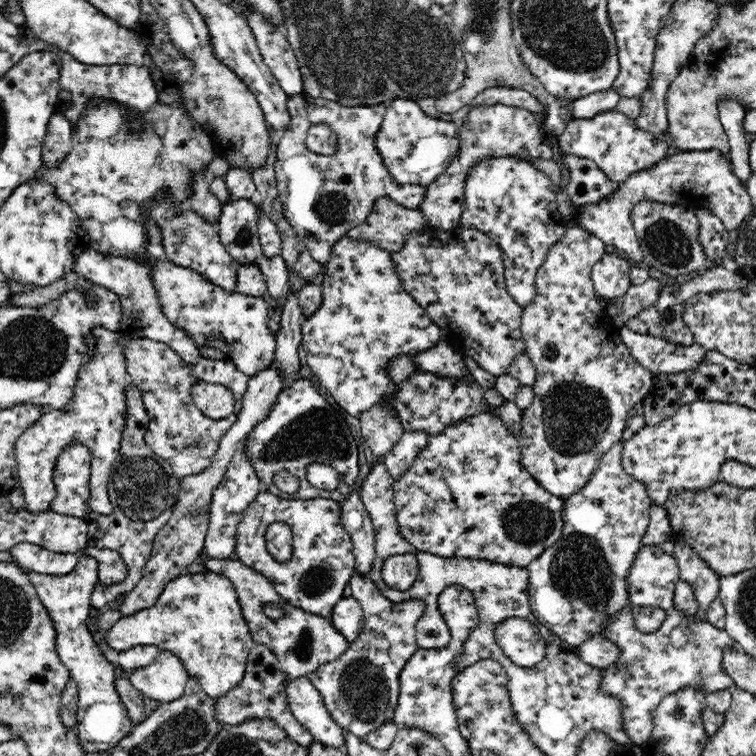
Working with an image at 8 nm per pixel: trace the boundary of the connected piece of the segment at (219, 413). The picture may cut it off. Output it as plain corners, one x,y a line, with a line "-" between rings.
196,380
192,390
193,403
206,416
220,420
230,416
235,406
233,393
222,385

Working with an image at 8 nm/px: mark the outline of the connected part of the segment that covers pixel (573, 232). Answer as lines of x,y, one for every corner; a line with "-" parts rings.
568,219
566,232
562,240
558,240
554,247
550,248
549,254
542,262
542,266
537,270
536,276
536,296
523,309
521,316
521,336
525,342
525,354
530,357
532,364
536,367
536,380
531,386
534,392
532,404
523,409
521,429
516,435
521,448
522,466
542,485
548,492
554,496
565,498
576,491
582,490
590,480
596,470
599,458
606,454
613,447
613,444
622,439
622,432
626,428
626,418
630,410
637,406
649,394
650,387
653,386
653,374
648,369
642,367
640,363
633,358
628,347
623,343
620,336
619,327
614,324
614,320
600,307
599,294
596,293
593,280
591,279
591,270
594,264
598,263
606,253
606,244
597,236
590,234
585,228
580,228
573,219

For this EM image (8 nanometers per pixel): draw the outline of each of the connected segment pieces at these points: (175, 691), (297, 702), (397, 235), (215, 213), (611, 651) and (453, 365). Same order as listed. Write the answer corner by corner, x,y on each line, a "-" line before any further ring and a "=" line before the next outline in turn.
162,650
149,666
128,672
127,675
134,688
160,704
182,696
190,677
176,656
=
308,677
290,680
286,692
292,714
310,732
313,742
340,750
346,748
346,732
332,718
320,691
=
378,197
365,223
353,226
349,235
352,239
370,241
392,254
402,250
406,236
429,225
418,209
402,207
388,197
=
194,171
194,180
192,180
192,195
189,196
189,205
204,217
208,223
216,226
218,219
221,217
222,202
212,194
210,182
207,182
205,172
=
600,635
584,641
576,650
584,663
600,669
615,664
621,656
620,647
=
440,339
432,348
417,352
412,356
416,368
433,372
450,379
472,377
463,357
458,354
444,339

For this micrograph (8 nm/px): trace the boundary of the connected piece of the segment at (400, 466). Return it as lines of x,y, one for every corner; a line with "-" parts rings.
421,430
404,432
394,448
383,456
382,460
393,480
398,480
398,476
409,470
418,453
427,445
428,437
429,434

